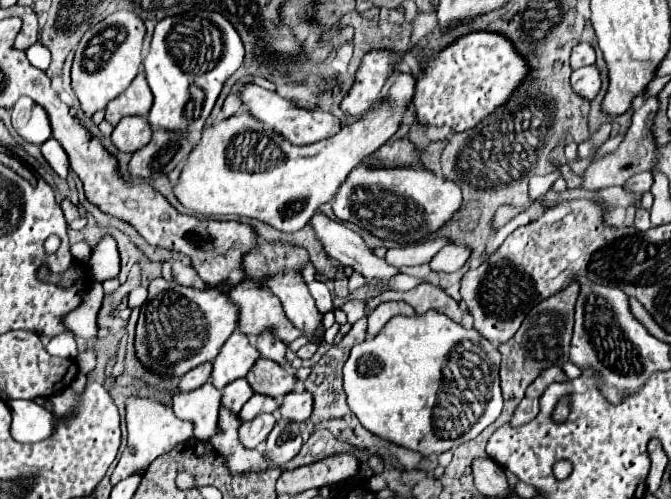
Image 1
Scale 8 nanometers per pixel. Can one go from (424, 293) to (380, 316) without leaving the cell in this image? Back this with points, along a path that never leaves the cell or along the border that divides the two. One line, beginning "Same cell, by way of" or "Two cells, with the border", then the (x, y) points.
Two cells, with the border (367, 313), (374, 311), (380, 303), (403, 301), (411, 305), (417, 314)

